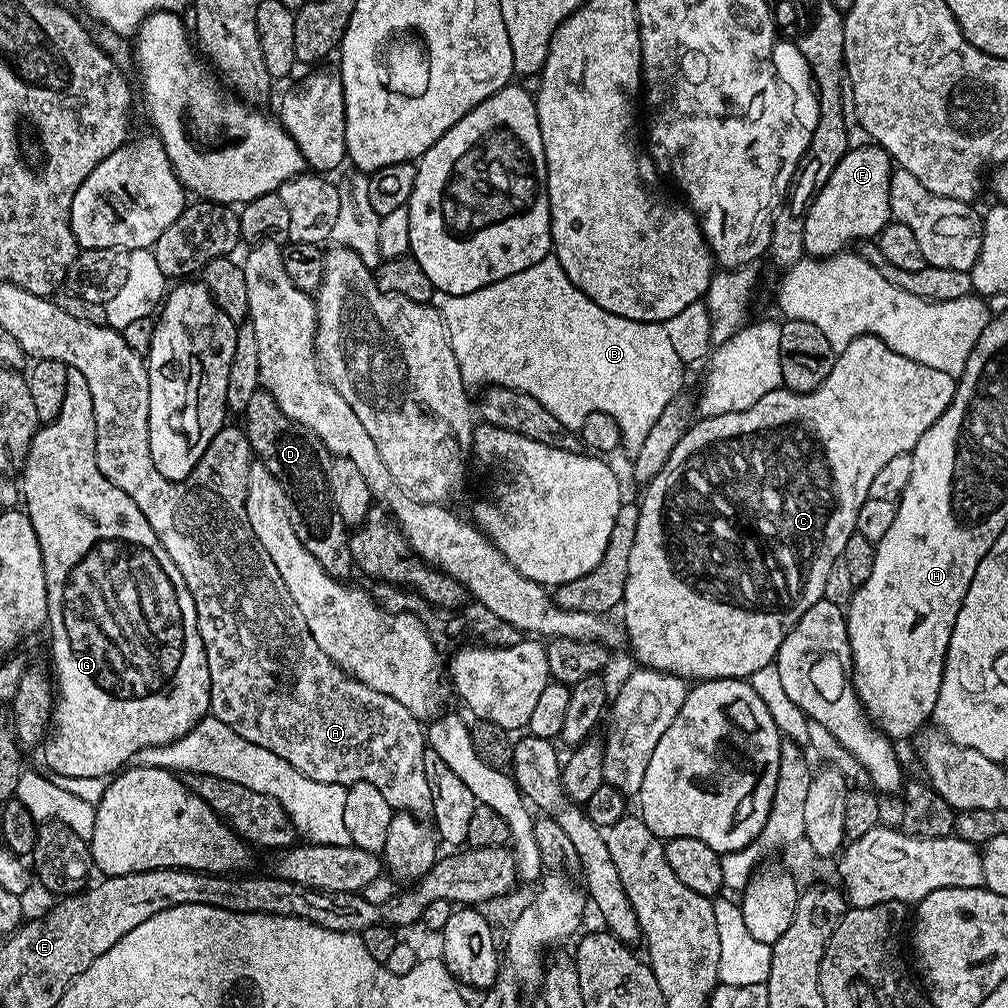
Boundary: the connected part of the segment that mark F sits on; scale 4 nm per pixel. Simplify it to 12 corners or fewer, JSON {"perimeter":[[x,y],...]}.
{"perimeter":[[849,147],[804,213],[804,251],[835,256],[893,219],[894,161]]}

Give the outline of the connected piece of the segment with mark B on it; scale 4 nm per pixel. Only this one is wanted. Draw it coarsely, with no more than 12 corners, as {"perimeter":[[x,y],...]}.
{"perimeter":[[555,254],[444,294],[465,385],[623,451],[681,395],[665,325],[602,310]]}

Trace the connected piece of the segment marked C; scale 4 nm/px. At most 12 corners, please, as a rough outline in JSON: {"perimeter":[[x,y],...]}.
{"perimeter":[[856,336],[643,489],[643,667],[749,678],[957,377]]}

